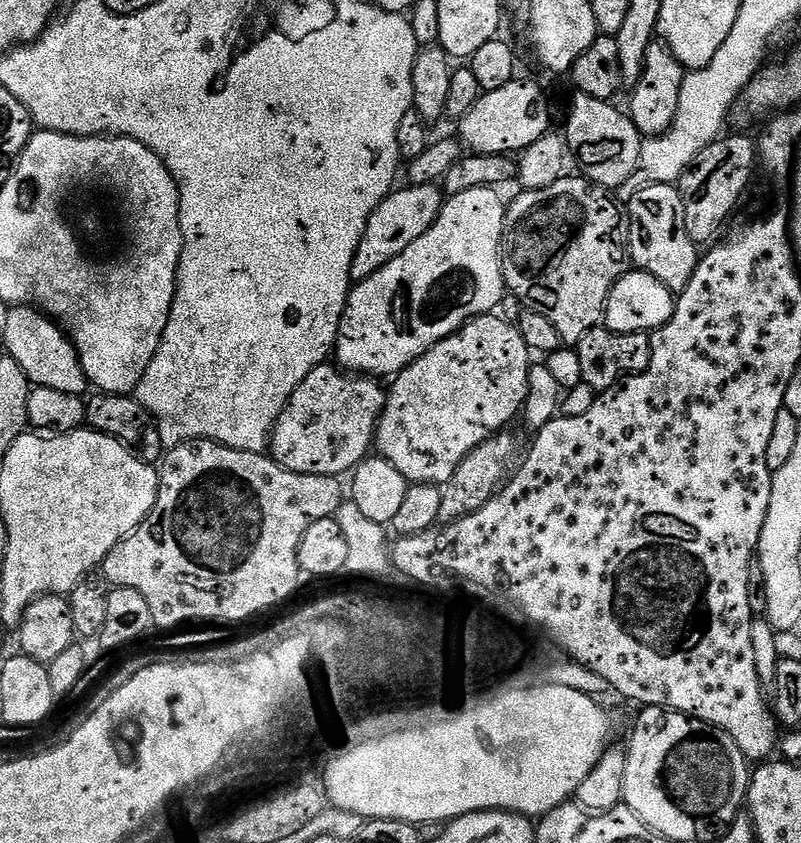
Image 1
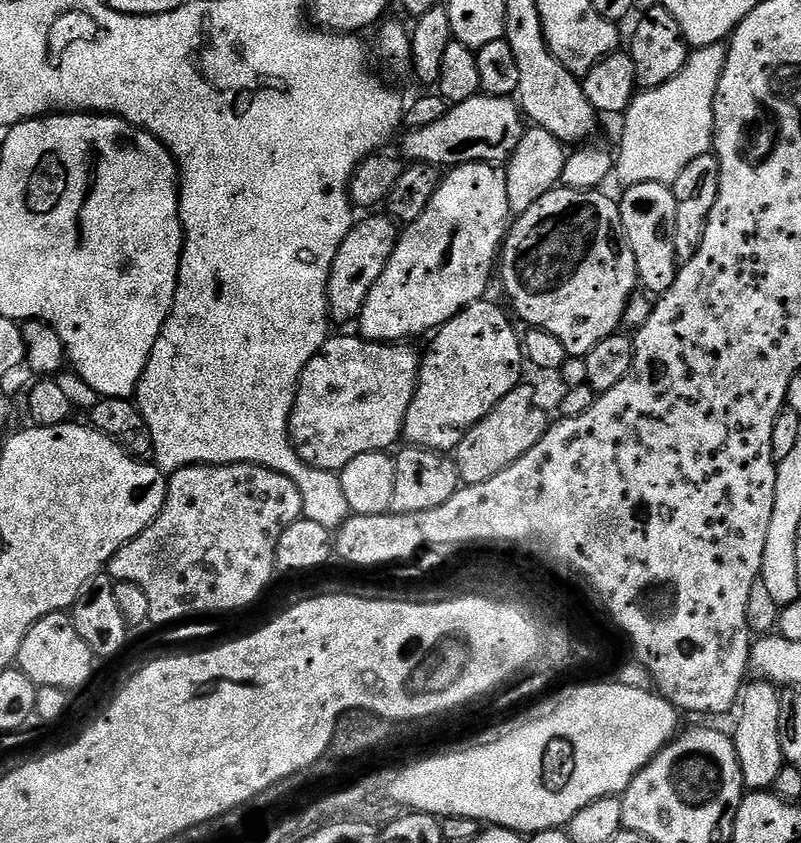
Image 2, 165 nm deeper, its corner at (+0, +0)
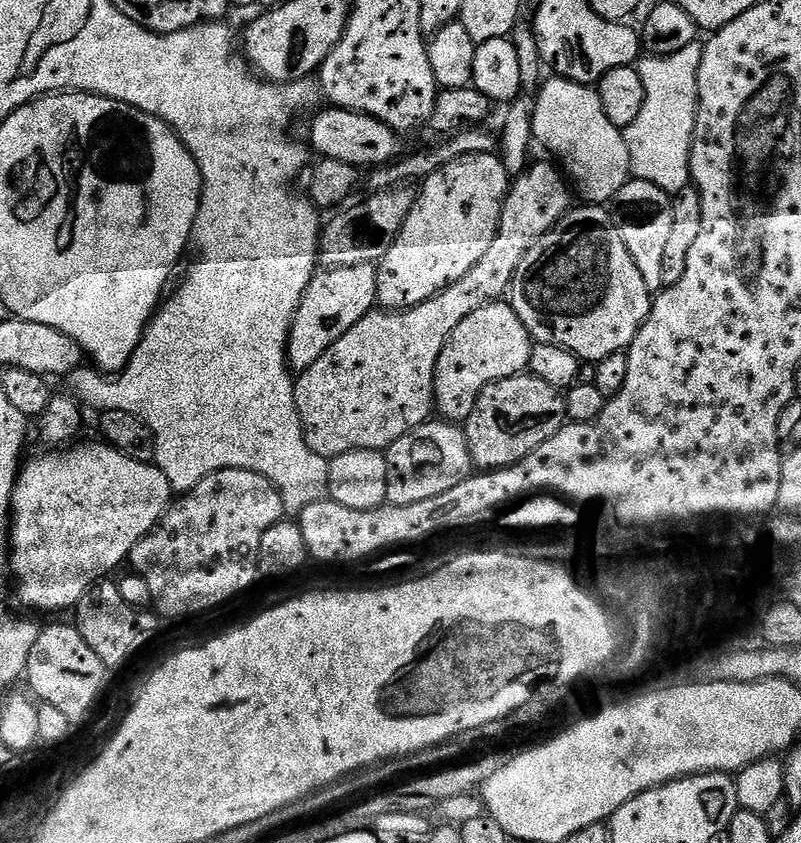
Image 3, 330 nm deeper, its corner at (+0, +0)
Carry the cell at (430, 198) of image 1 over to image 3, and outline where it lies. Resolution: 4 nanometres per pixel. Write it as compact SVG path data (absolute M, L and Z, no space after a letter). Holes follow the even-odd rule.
M371 264L362 266L342 266L317 271L310 286L306 286L300 309L292 323L288 335L288 362L293 373L305 372L346 330L350 330L366 314L377 307L376 303L376 268Z

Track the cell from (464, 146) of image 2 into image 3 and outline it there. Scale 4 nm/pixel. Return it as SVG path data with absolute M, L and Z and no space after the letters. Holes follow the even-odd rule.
M324 106L313 118L312 125L308 128L308 140L311 151L315 155L317 152L317 157L334 162L346 162L346 166L354 166L358 170L379 168L401 159L402 156L401 133L395 132L378 118L361 112L347 112L345 108L335 106Z

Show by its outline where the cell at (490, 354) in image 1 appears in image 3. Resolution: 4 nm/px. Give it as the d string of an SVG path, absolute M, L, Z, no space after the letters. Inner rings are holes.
M511 303L487 304L474 310L470 318L462 318L462 322L454 326L438 358L435 411L448 422L467 420L483 388L496 380L519 376L527 369L533 343Z

